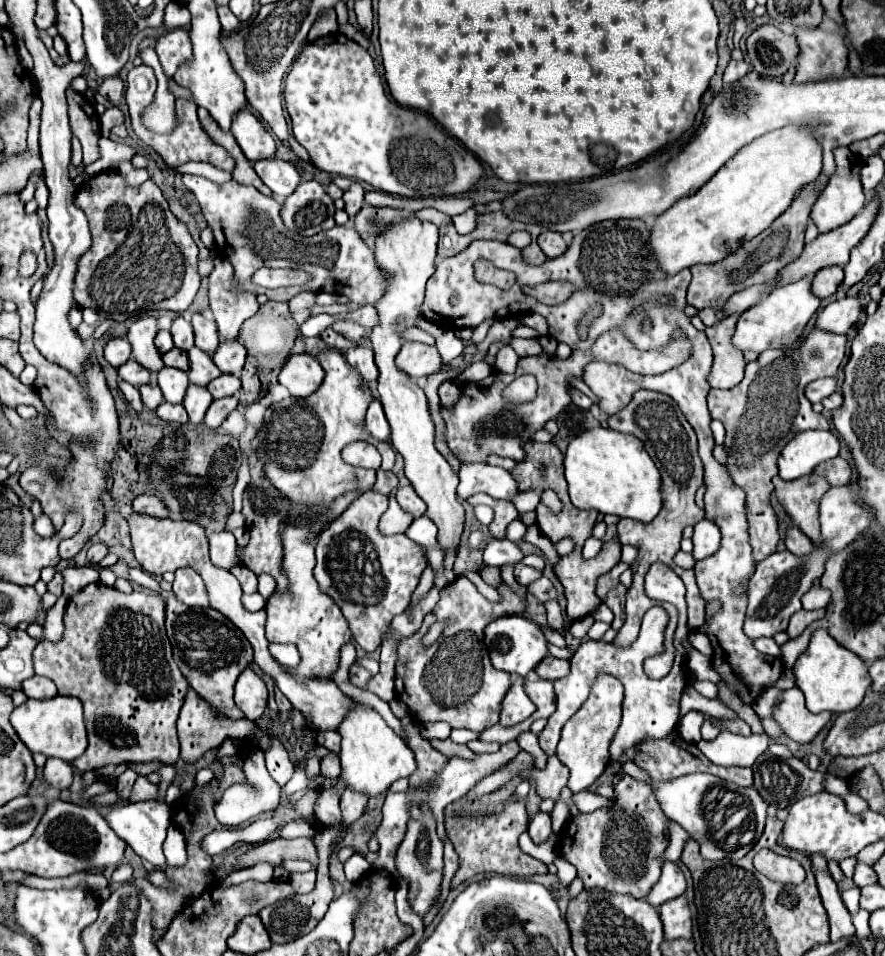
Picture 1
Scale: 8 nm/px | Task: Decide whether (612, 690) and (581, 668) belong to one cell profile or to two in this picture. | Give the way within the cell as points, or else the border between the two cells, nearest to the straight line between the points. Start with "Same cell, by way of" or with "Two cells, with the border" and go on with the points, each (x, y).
Two cells, with the border (565, 724), (586, 702), (596, 679), (603, 674), (612, 675), (612, 677), (622, 682), (625, 695), (622, 703), (621, 723), (610, 745)

